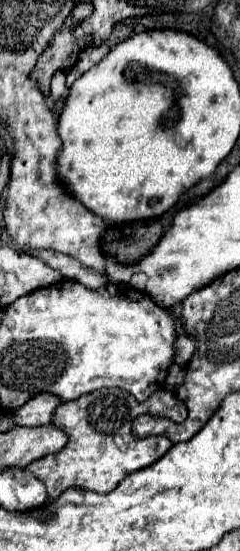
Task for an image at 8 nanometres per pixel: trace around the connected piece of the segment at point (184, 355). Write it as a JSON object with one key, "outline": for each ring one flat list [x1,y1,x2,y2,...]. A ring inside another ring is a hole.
{"outline":[[181,335,176,339,174,348,176,349,176,357,174,363,180,366,186,366,190,361,197,347,197,342,194,338]]}

